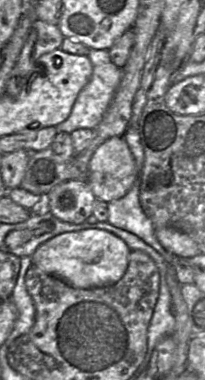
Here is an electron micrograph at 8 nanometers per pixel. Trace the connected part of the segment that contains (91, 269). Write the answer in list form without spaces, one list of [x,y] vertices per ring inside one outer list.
[[[101,229],[65,232],[41,244],[32,263],[46,274],[80,289],[100,288],[117,283],[125,274],[131,249],[113,233]]]

